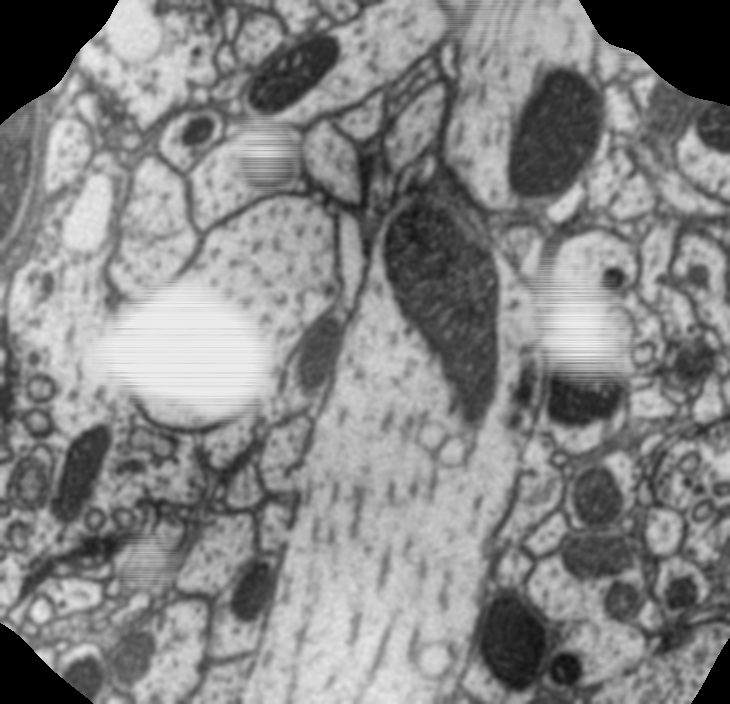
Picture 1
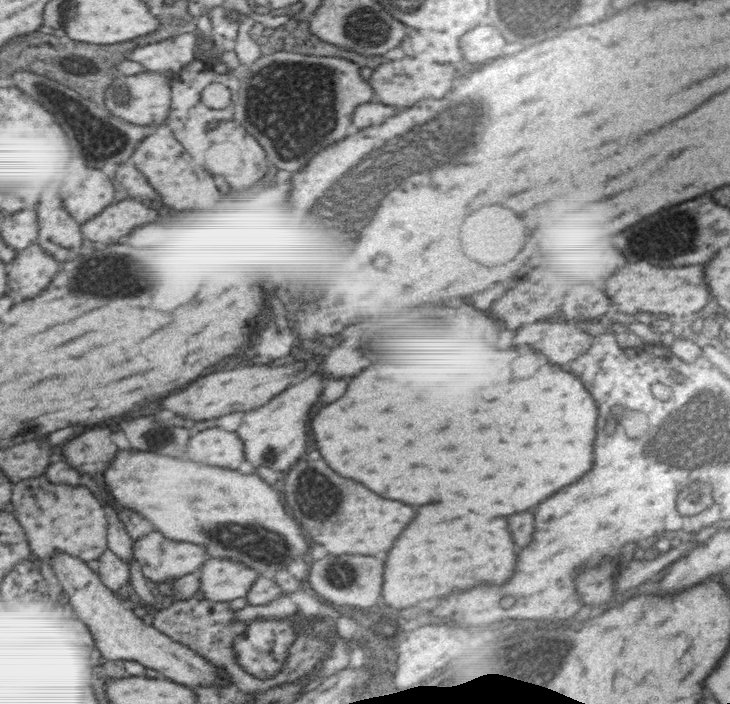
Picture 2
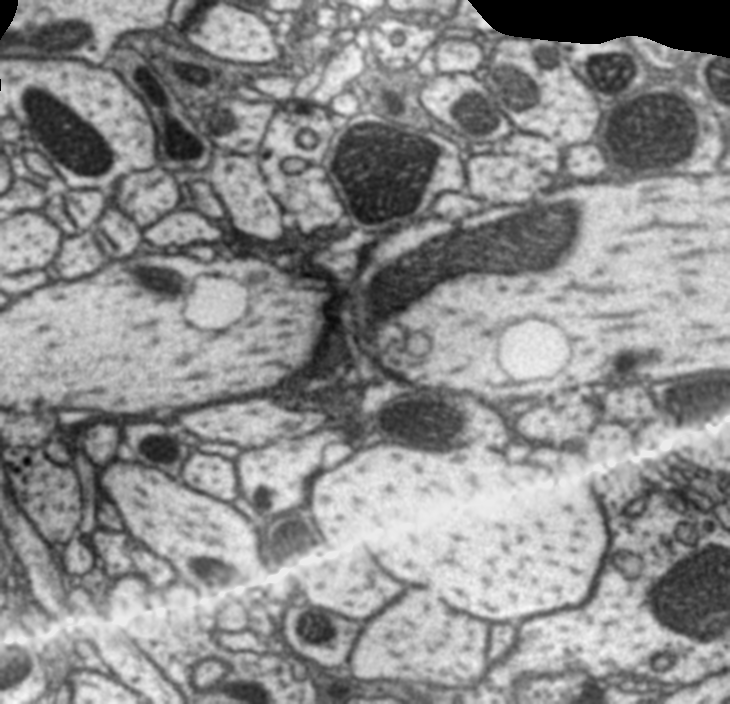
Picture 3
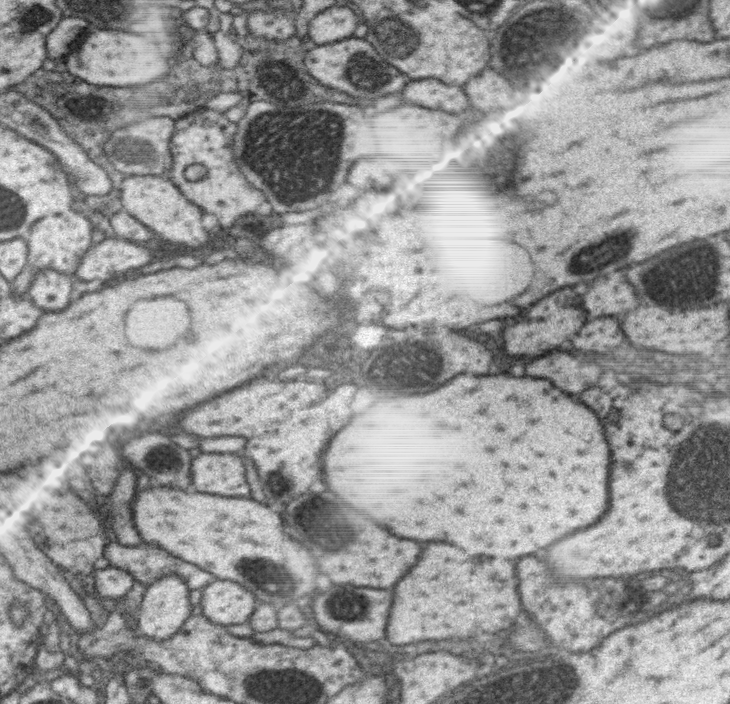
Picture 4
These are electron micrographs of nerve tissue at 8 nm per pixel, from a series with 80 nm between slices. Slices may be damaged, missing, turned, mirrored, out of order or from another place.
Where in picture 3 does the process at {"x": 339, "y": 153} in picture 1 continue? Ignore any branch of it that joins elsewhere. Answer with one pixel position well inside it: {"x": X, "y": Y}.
{"x": 275, "y": 480}

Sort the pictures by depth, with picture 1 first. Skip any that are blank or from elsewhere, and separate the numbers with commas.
1, 2, 3, 4

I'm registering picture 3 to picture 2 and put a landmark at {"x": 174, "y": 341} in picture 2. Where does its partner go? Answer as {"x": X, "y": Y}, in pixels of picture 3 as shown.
{"x": 196, "y": 359}

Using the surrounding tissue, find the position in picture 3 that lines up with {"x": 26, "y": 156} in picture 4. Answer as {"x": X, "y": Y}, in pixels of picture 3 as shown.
{"x": 130, "y": 110}

